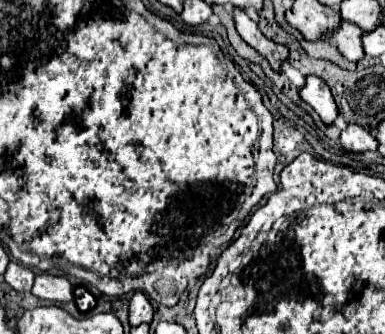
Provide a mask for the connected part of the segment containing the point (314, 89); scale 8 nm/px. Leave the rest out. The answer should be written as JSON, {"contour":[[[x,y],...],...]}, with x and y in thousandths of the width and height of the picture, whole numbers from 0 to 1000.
{"contour":[[[821,225],[795,231],[795,254],[779,266],[779,296],[795,302],[842,368],[862,368],[878,344],[878,320],[852,254]]]}

